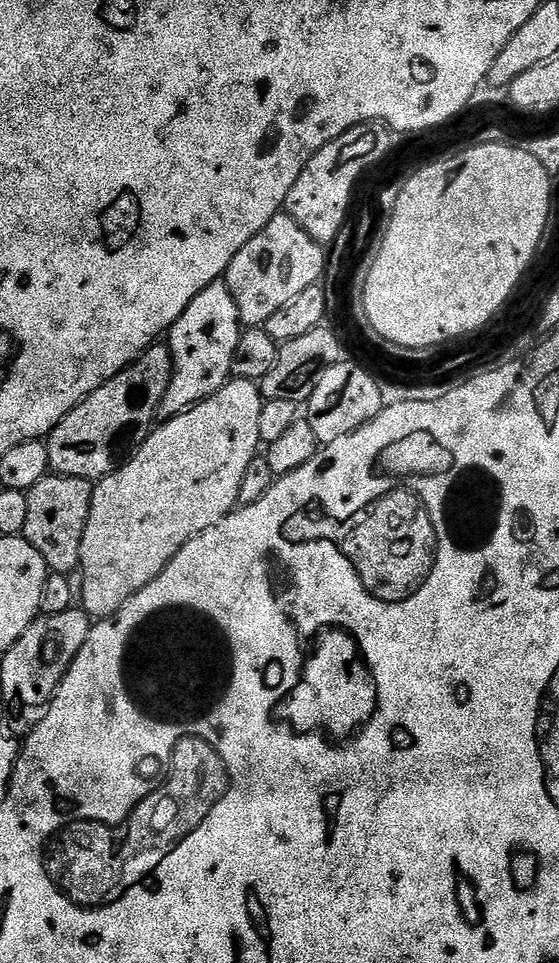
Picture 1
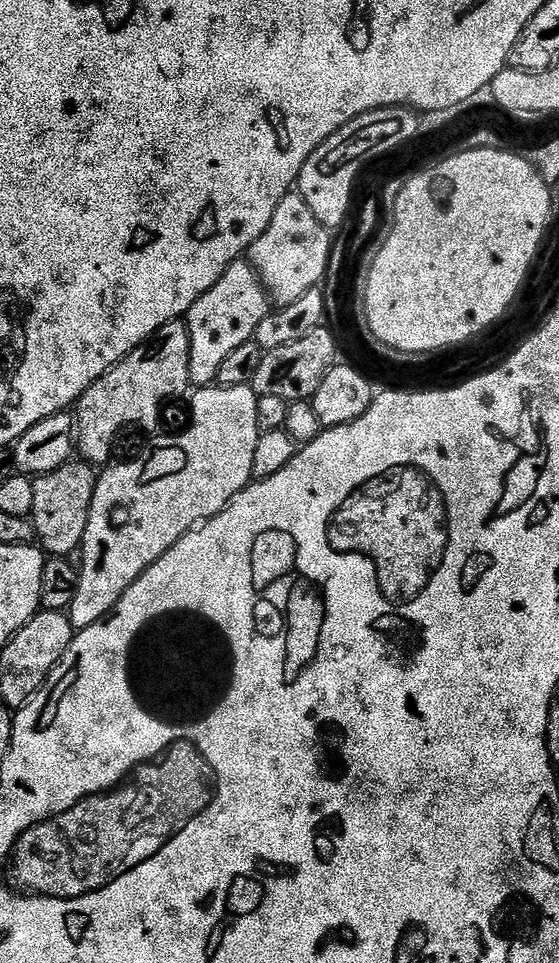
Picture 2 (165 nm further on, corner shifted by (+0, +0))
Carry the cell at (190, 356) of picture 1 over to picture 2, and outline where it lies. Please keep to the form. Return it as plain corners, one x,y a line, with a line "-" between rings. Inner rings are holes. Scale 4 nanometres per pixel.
247,259
235,260
190,306
186,323
190,334
190,378
192,384
196,386
208,386
216,380
218,370
222,362
226,362
228,355
242,346
242,342
255,337
258,326
262,326
262,318
266,318
270,311
270,297
268,291
264,289
264,284
260,281
260,276
252,268

